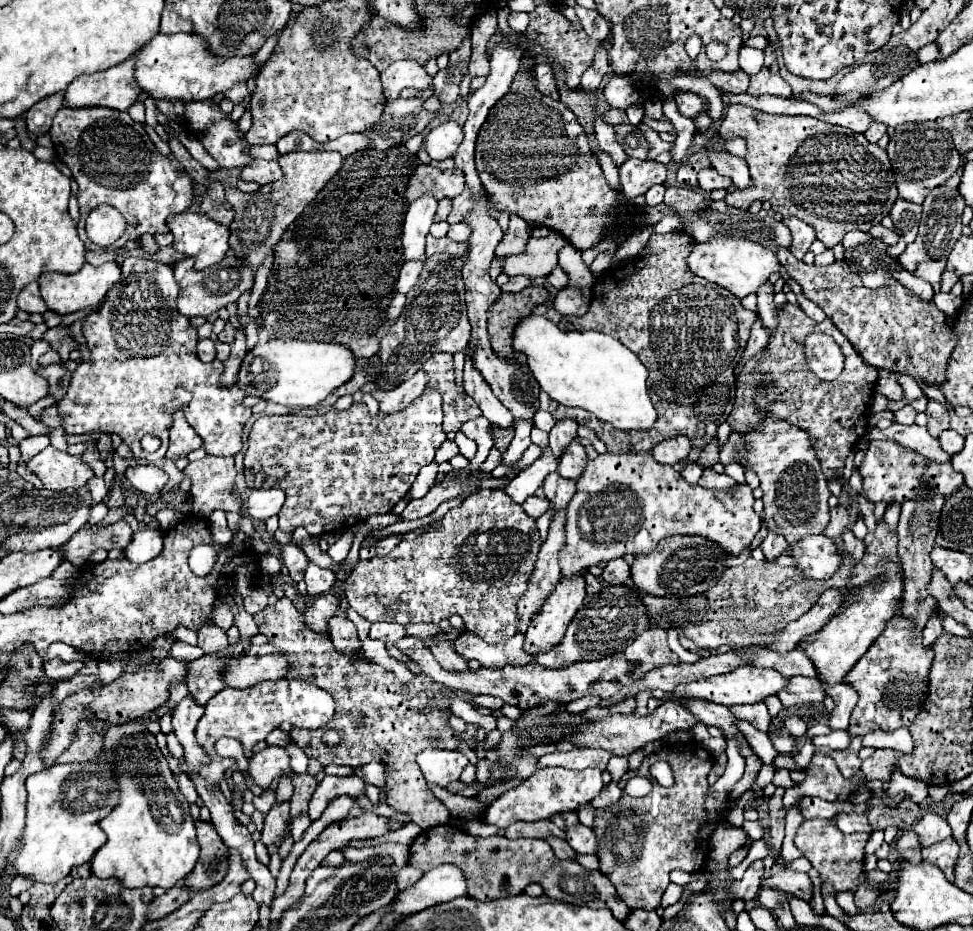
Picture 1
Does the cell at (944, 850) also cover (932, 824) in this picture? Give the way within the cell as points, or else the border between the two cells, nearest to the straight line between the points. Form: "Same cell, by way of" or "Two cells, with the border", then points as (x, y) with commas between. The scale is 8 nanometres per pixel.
Two cells, with the border (922, 847), (934, 845), (935, 843), (939, 843), (939, 841), (944, 841), (945, 839), (948, 839), (952, 836)

